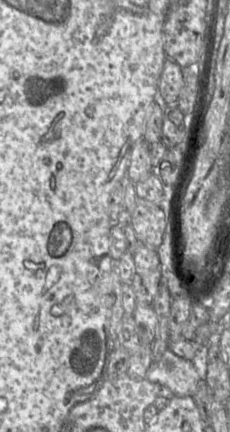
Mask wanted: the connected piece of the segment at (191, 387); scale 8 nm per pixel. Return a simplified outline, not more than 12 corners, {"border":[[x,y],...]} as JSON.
{"border":[[167,349],[145,379],[174,396],[193,396],[192,361]]}

